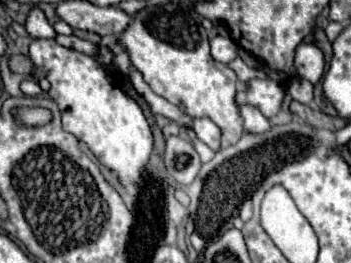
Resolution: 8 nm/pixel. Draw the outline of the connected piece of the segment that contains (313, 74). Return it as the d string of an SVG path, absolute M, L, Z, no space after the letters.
M303 42L299 44L299 48L295 50L295 74L301 80L309 80L311 84L315 84L325 70L325 60L321 50L313 44L313 42Z

